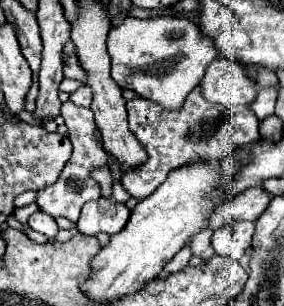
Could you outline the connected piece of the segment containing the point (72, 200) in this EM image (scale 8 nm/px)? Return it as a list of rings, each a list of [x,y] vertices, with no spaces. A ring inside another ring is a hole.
[[[63,102],[61,104],[61,112],[59,112],[65,120],[65,126],[69,130],[69,140],[73,144],[73,154],[69,158],[69,162],[65,164],[61,176],[57,178],[55,184],[51,186],[45,186],[43,190],[37,190],[37,206],[41,210],[45,210],[47,214],[51,214],[53,218],[57,216],[65,216],[67,220],[71,222],[77,222],[79,218],[79,212],[81,212],[81,206],[89,200],[97,200],[101,196],[101,188],[95,180],[91,180],[89,172],[91,168],[95,166],[105,166],[107,164],[107,156],[105,156],[105,150],[93,140],[93,134],[95,134],[95,120],[93,120],[93,114],[89,108],[79,108],[75,106],[73,102]]]

